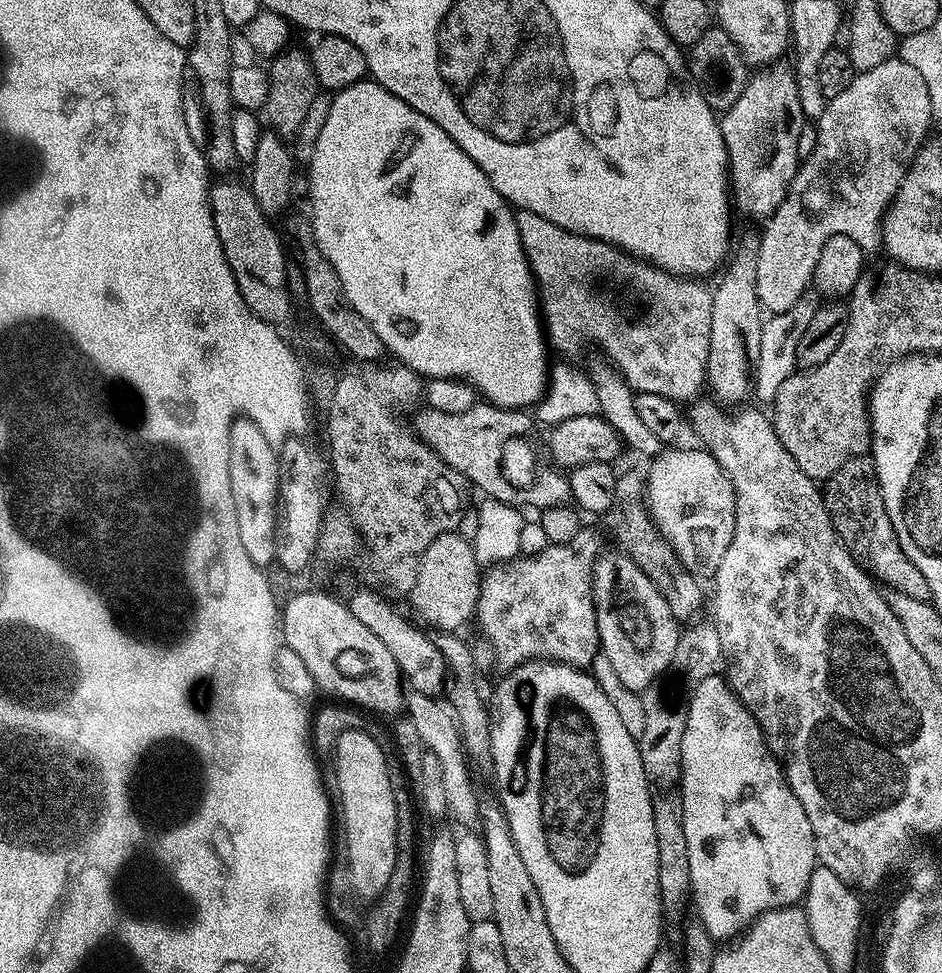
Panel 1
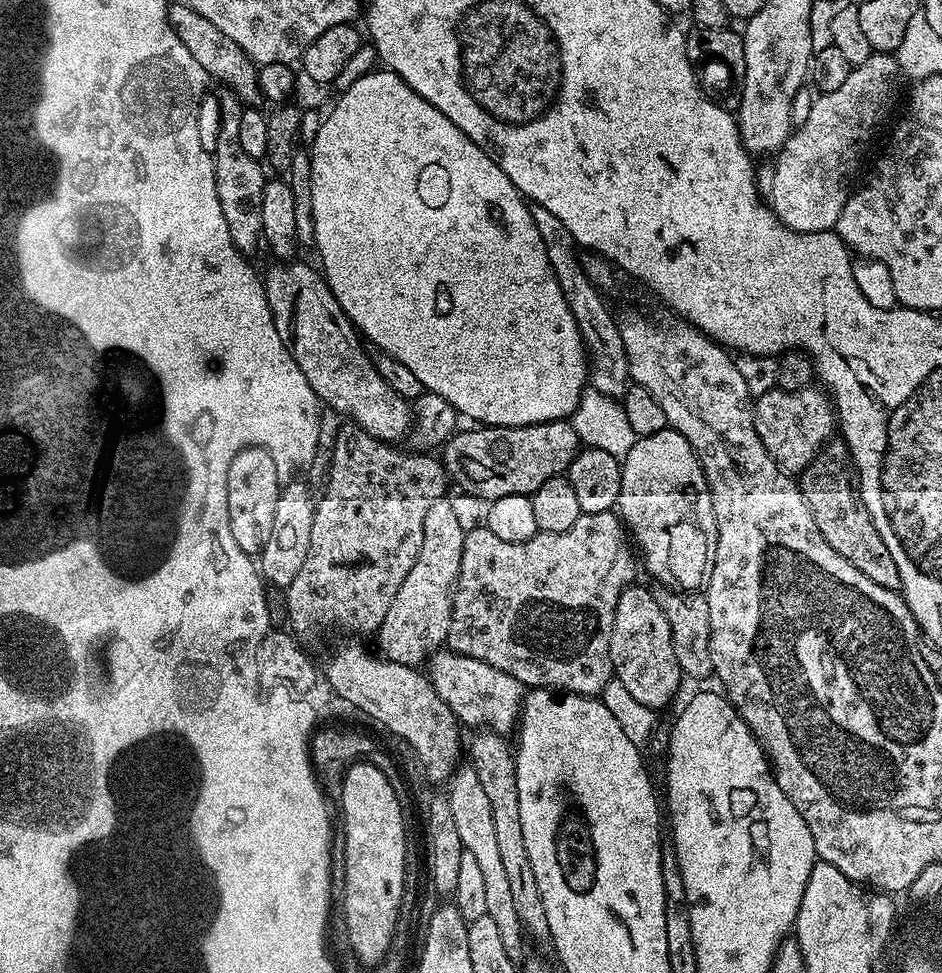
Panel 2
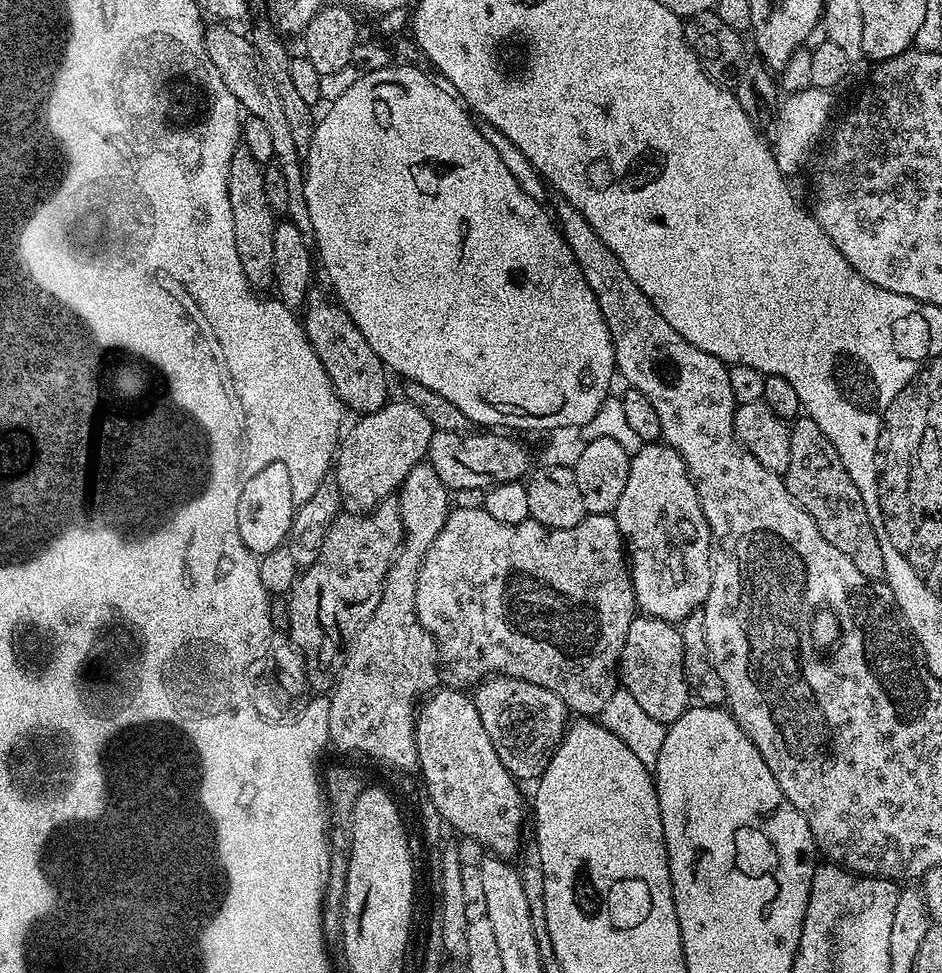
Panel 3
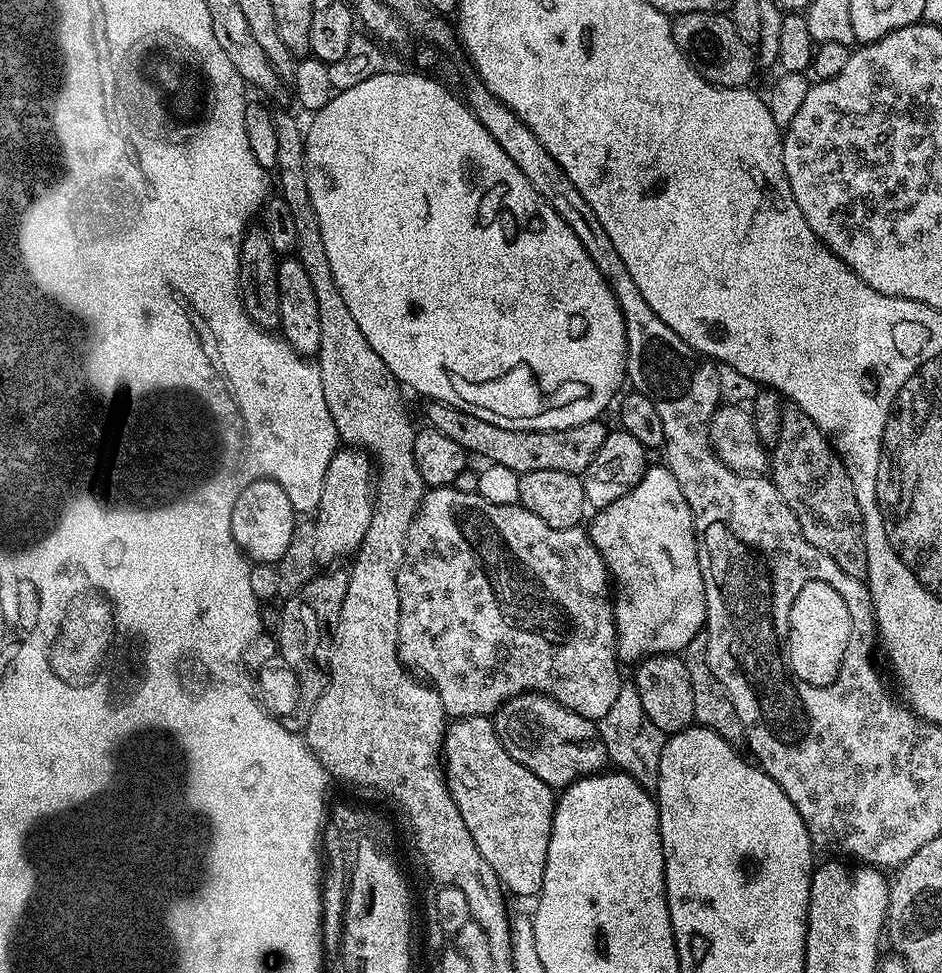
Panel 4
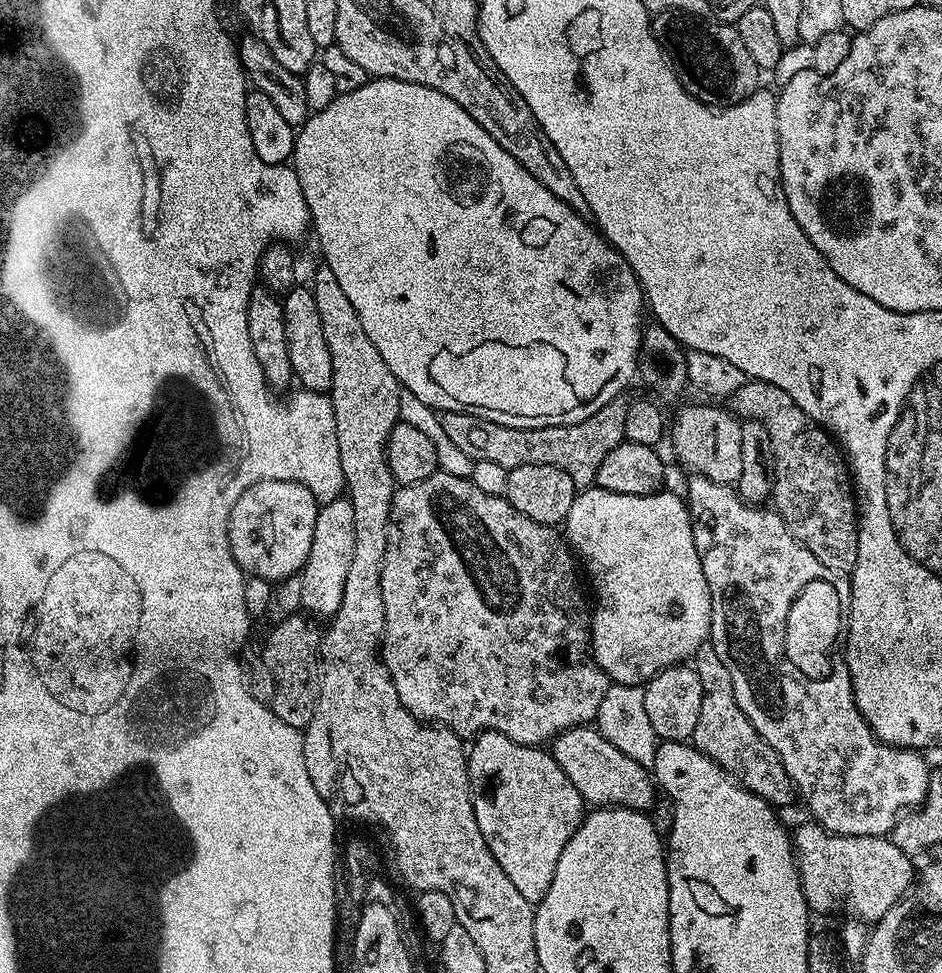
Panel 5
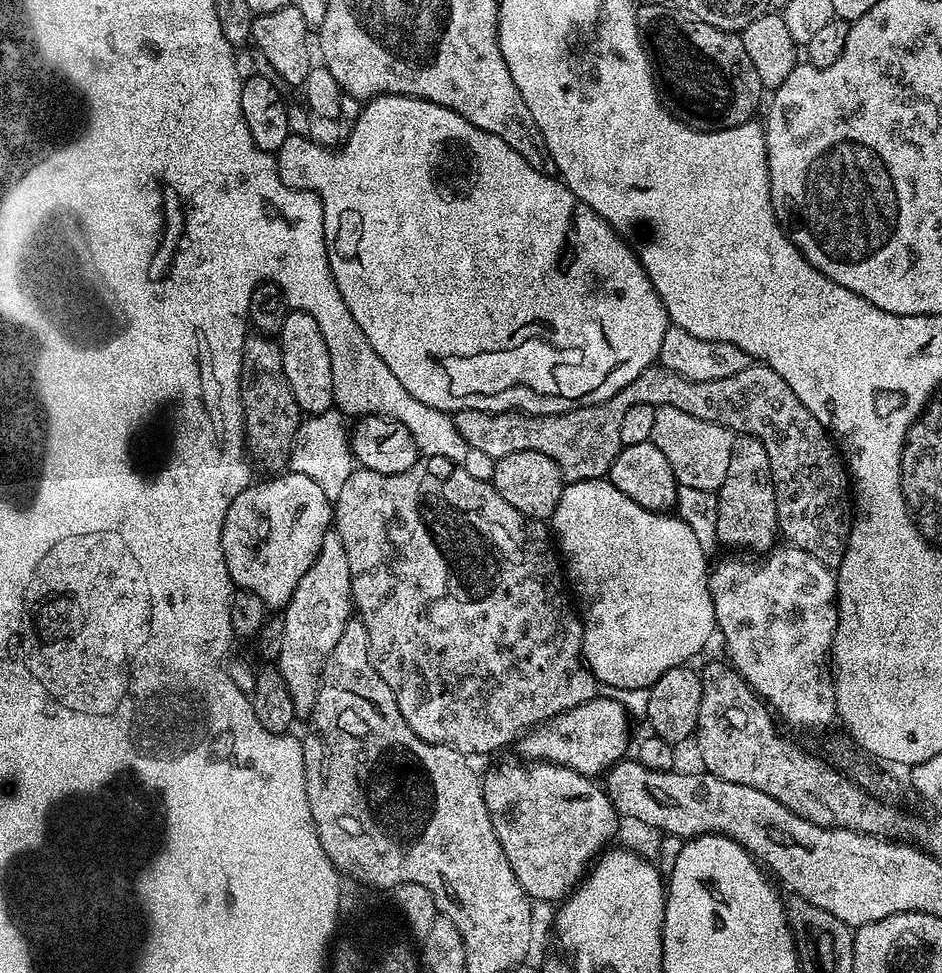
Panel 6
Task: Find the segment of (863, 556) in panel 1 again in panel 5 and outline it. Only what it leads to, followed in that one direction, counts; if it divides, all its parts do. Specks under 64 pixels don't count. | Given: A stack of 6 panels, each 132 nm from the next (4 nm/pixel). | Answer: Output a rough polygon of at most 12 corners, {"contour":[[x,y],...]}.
{"contour":[[745,379],[770,436],[774,510],[826,570],[858,562],[858,500],[835,439],[786,390]]}

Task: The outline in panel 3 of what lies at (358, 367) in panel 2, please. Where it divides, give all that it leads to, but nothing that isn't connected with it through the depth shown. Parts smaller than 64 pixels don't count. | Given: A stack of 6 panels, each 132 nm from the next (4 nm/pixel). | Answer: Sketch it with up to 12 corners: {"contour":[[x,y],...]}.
{"contour":[[309,291],[302,323],[341,405],[376,412],[389,373],[339,303]]}

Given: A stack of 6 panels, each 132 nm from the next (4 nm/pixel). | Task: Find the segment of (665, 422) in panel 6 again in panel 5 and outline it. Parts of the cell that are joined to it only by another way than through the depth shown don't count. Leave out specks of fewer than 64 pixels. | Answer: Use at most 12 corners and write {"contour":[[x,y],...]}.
{"contour":[[715,403],[670,420],[675,459],[689,473],[735,485],[741,421]]}

